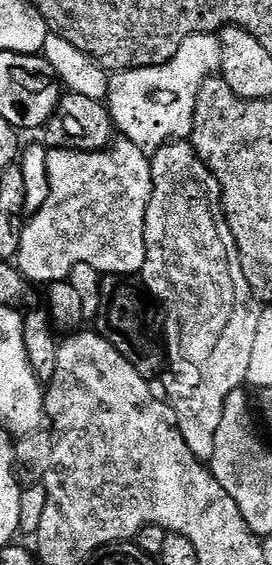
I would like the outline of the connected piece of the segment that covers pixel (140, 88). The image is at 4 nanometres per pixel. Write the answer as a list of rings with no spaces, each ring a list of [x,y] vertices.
[[[199,33],[179,45],[174,59],[150,68],[128,69],[111,77],[100,64],[90,59],[90,55],[78,51],[78,47],[55,35],[46,39],[42,56],[48,60],[50,67],[54,67],[56,80],[67,92],[86,95],[95,101],[106,98],[115,130],[125,140],[151,155],[169,141],[191,138],[198,93],[202,83],[220,68],[221,45],[217,36]]]

